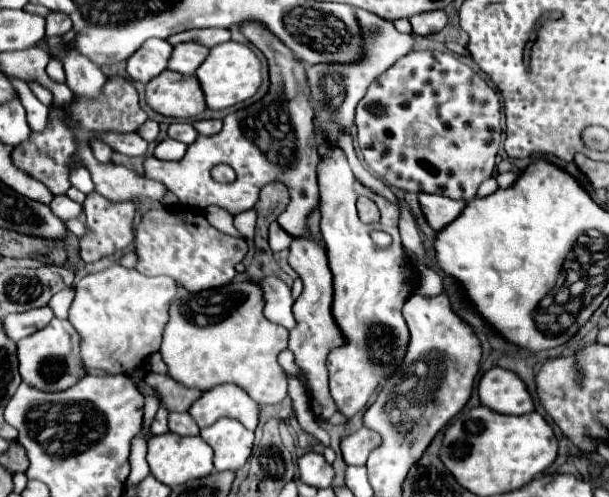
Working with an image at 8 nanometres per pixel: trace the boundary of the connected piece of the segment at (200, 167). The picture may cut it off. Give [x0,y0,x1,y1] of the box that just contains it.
[145,22,319,238]

